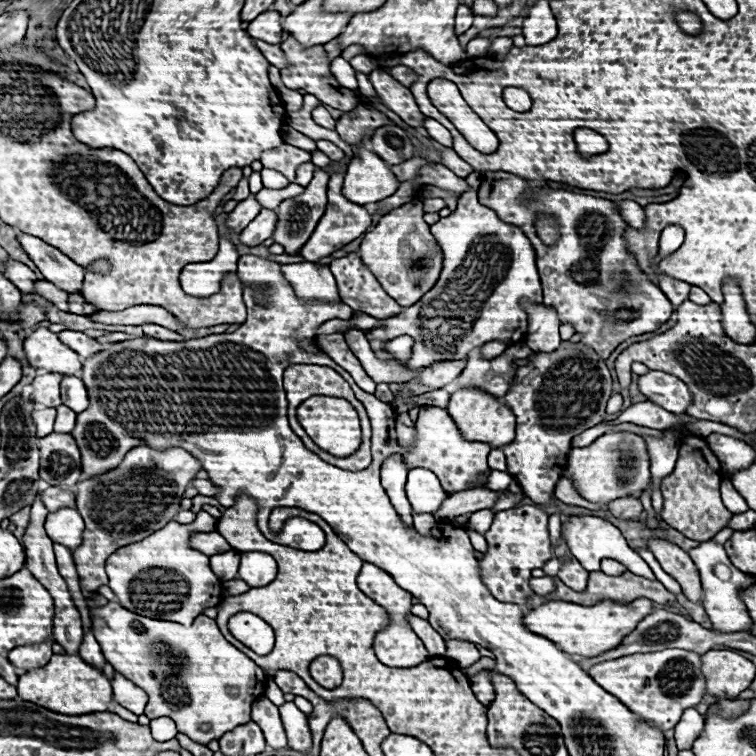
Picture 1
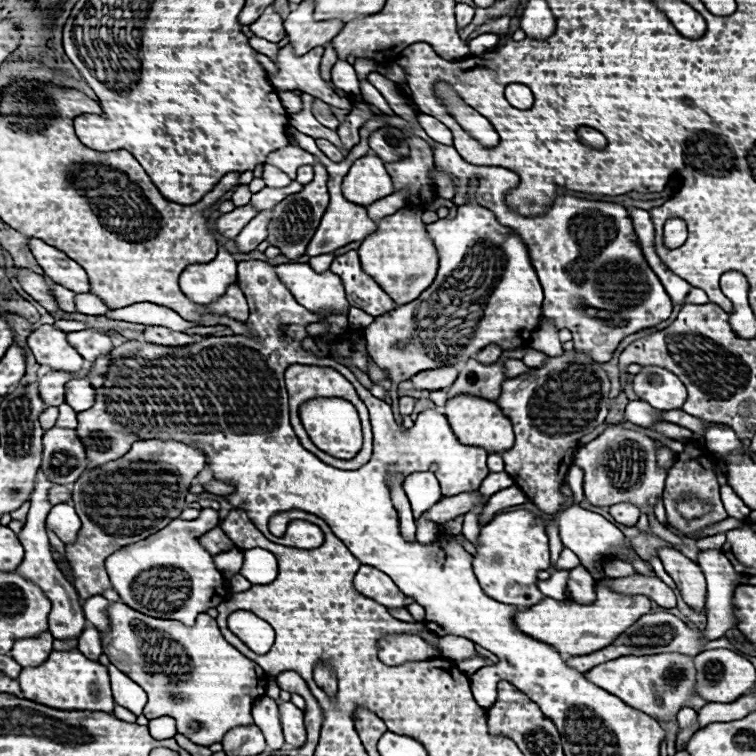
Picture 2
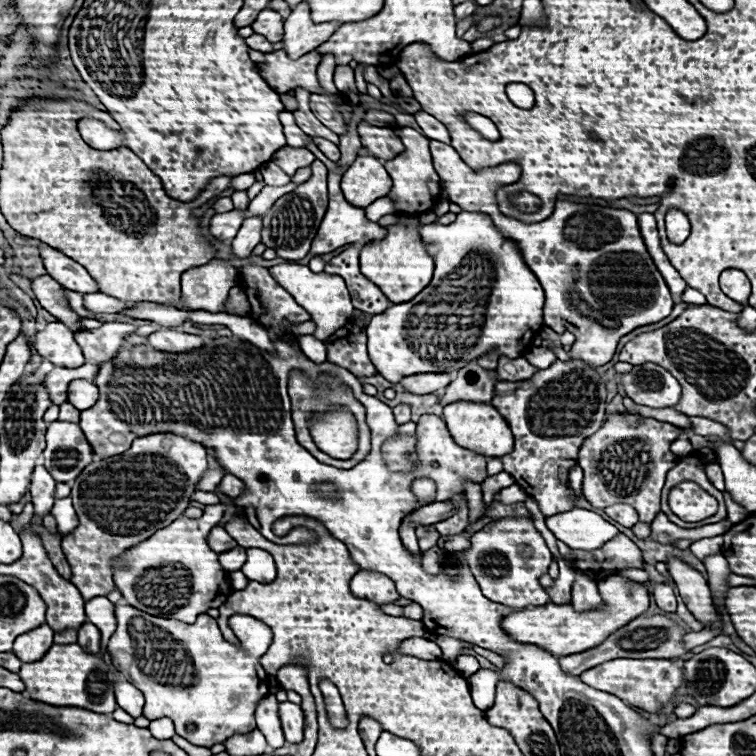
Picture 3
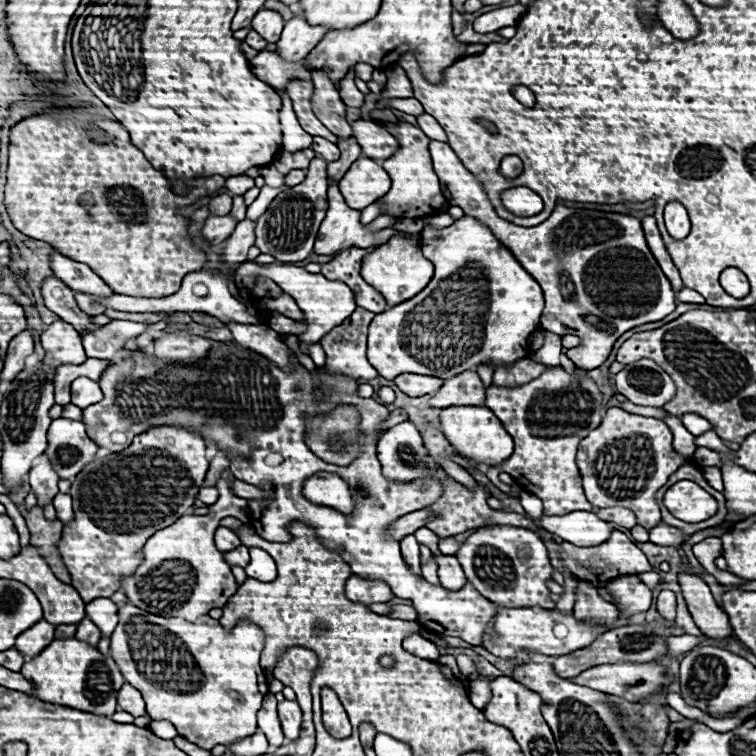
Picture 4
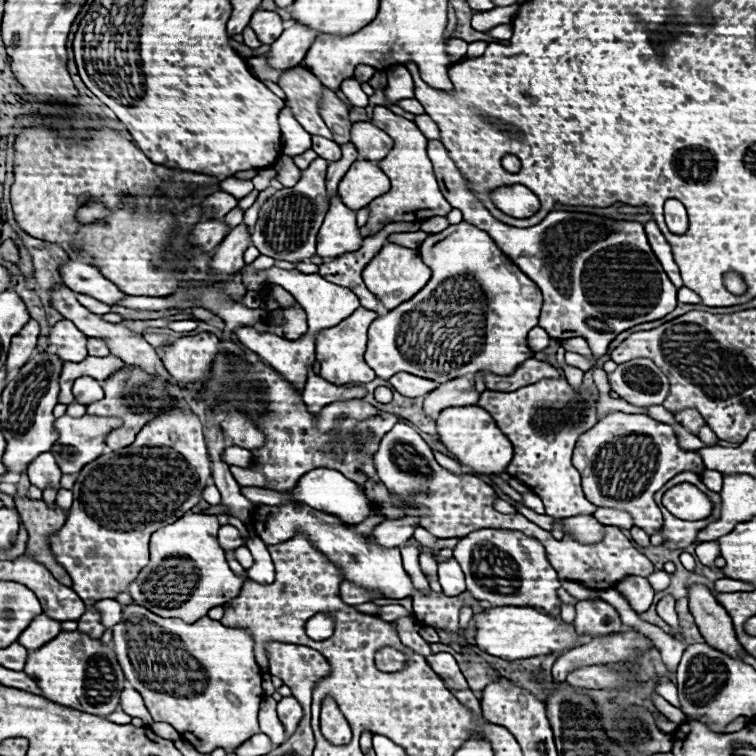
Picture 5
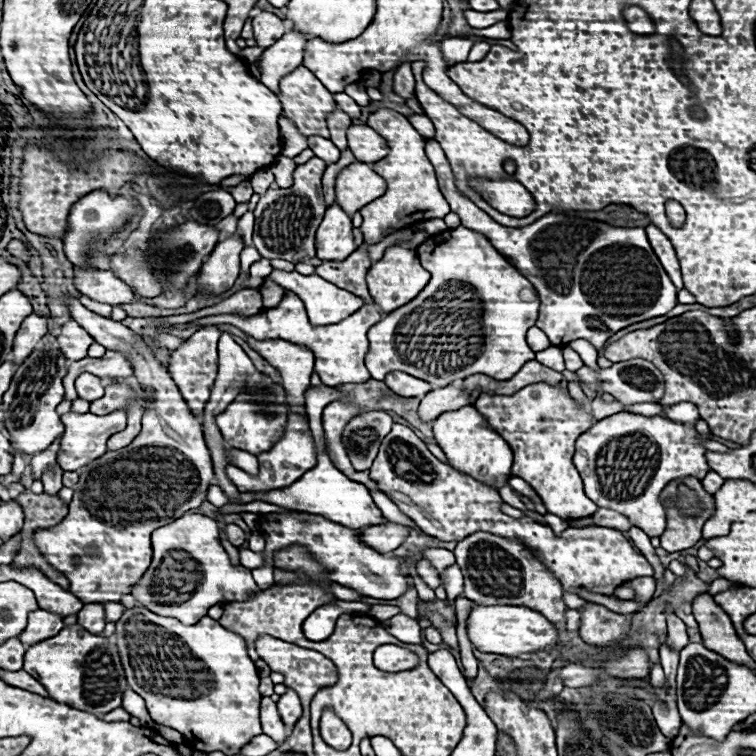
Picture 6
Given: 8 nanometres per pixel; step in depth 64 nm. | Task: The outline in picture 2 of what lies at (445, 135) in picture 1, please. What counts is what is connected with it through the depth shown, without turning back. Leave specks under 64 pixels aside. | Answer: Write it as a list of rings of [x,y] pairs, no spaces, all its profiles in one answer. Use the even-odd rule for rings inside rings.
[[[420,114],[420,116],[418,116],[418,122],[420,122],[420,126],[426,130],[426,134],[428,134],[432,140],[436,140],[438,144],[452,146],[452,132],[450,132],[442,122],[438,122],[434,116]]]

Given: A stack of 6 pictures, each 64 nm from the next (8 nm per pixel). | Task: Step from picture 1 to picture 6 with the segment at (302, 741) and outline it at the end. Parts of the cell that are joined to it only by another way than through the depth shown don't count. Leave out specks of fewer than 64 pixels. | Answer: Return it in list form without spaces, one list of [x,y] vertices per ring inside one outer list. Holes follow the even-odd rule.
[[[288,690],[286,694],[280,696],[278,712],[280,712],[284,724],[288,726],[288,730],[292,730],[294,724],[298,722],[298,718],[300,718],[300,714],[302,714],[302,704],[300,704],[300,698],[296,696],[296,692]]]

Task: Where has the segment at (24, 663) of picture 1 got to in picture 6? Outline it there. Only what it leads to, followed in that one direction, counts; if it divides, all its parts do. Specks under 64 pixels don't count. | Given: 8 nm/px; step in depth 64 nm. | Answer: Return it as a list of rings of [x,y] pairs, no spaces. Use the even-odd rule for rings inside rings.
[[[36,610],[36,612],[28,614],[28,628],[24,628],[24,632],[18,638],[26,646],[32,646],[32,644],[38,644],[46,638],[56,636],[62,628],[64,628],[62,616],[54,616],[52,612]]]

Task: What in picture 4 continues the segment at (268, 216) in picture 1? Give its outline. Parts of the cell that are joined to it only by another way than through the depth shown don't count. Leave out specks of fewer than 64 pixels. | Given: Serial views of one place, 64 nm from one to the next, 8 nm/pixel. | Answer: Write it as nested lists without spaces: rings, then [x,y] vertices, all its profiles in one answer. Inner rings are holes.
[[[248,218],[240,220],[240,224],[236,226],[236,232],[232,232],[232,236],[228,238],[222,262],[226,262],[230,268],[234,264],[246,262],[248,250],[256,242],[256,232],[254,230],[256,230],[256,222],[254,220],[248,220]]]

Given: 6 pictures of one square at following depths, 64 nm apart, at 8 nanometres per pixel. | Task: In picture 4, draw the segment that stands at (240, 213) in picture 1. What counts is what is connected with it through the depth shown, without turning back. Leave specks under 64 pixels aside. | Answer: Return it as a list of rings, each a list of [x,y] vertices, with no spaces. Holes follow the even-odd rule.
[[[230,214],[226,216],[210,216],[202,228],[202,236],[210,242],[210,244],[220,244],[224,242],[236,228],[238,220]]]

